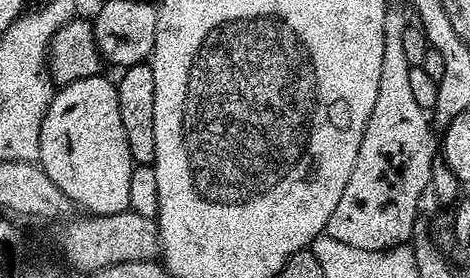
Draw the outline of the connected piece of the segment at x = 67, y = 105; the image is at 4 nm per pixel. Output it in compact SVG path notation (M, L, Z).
M105 77L69 83L52 96L41 123L38 159L49 179L65 191L72 206L80 205L88 214L101 217L130 210L129 175L133 168L125 127L121 127L116 82L106 81Z

